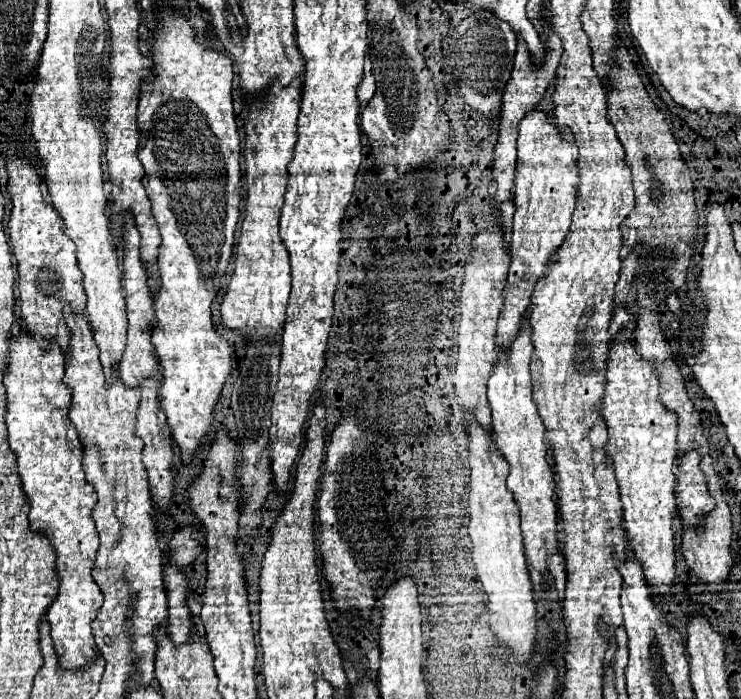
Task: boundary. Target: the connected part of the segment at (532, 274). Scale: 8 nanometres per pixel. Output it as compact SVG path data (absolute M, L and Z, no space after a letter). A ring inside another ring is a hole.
M532 111L520 121L520 135L518 135L518 165L516 165L516 187L514 187L514 227L512 227L512 251L510 251L510 271L508 281L504 287L504 311L498 321L496 333L496 347L506 347L514 335L518 335L518 327L522 325L522 315L528 311L532 291L536 283L548 273L548 265L556 259L556 249L560 249L568 229L570 229L570 215L576 205L576 191L578 191L578 147L570 137L564 137L564 131L554 125L554 117L548 117L540 111Z

